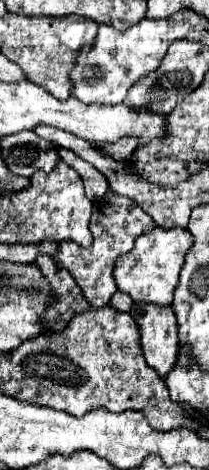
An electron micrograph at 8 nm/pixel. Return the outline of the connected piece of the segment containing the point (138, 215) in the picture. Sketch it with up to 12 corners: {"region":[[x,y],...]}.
{"region":[[131,198],[93,204],[89,248],[63,240],[51,256],[93,308],[117,290],[113,266],[153,220]]}

